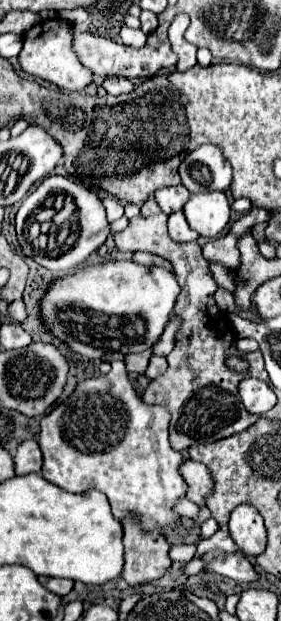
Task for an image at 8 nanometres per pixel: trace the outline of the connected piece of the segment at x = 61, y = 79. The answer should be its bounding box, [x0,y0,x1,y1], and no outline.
[19,19,93,91]

